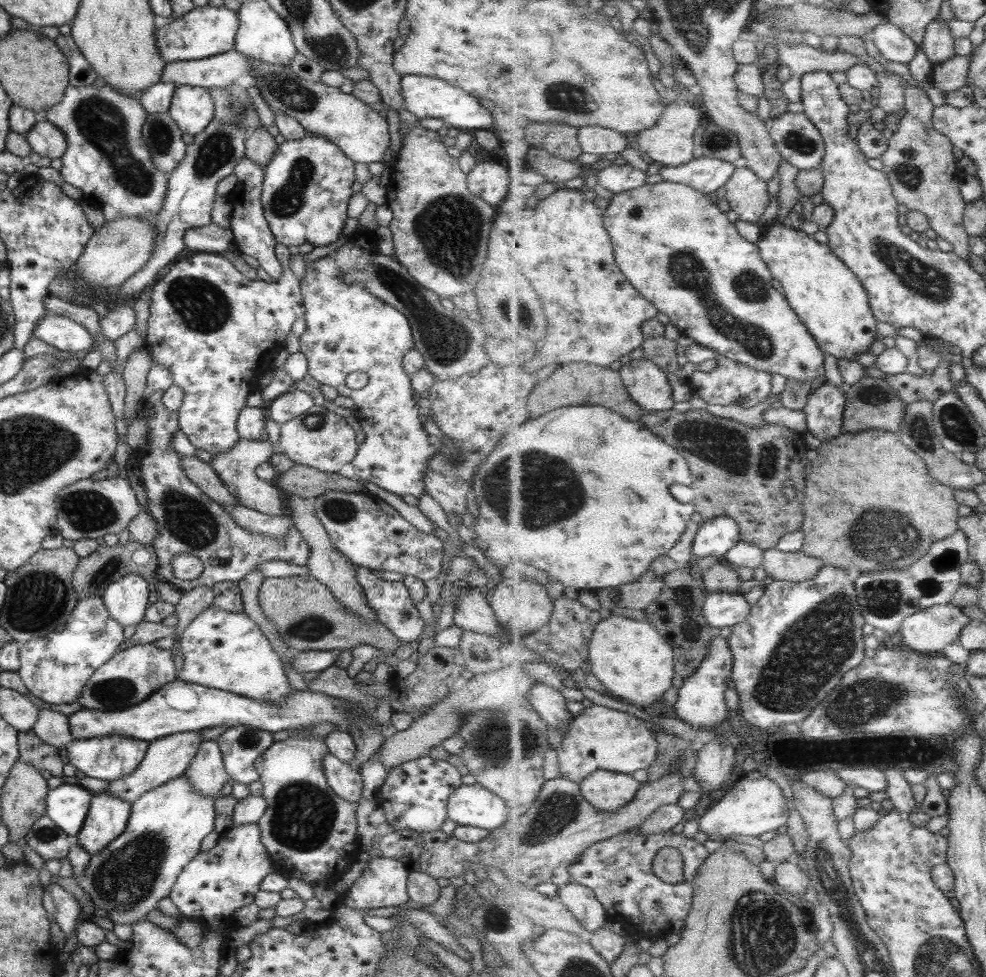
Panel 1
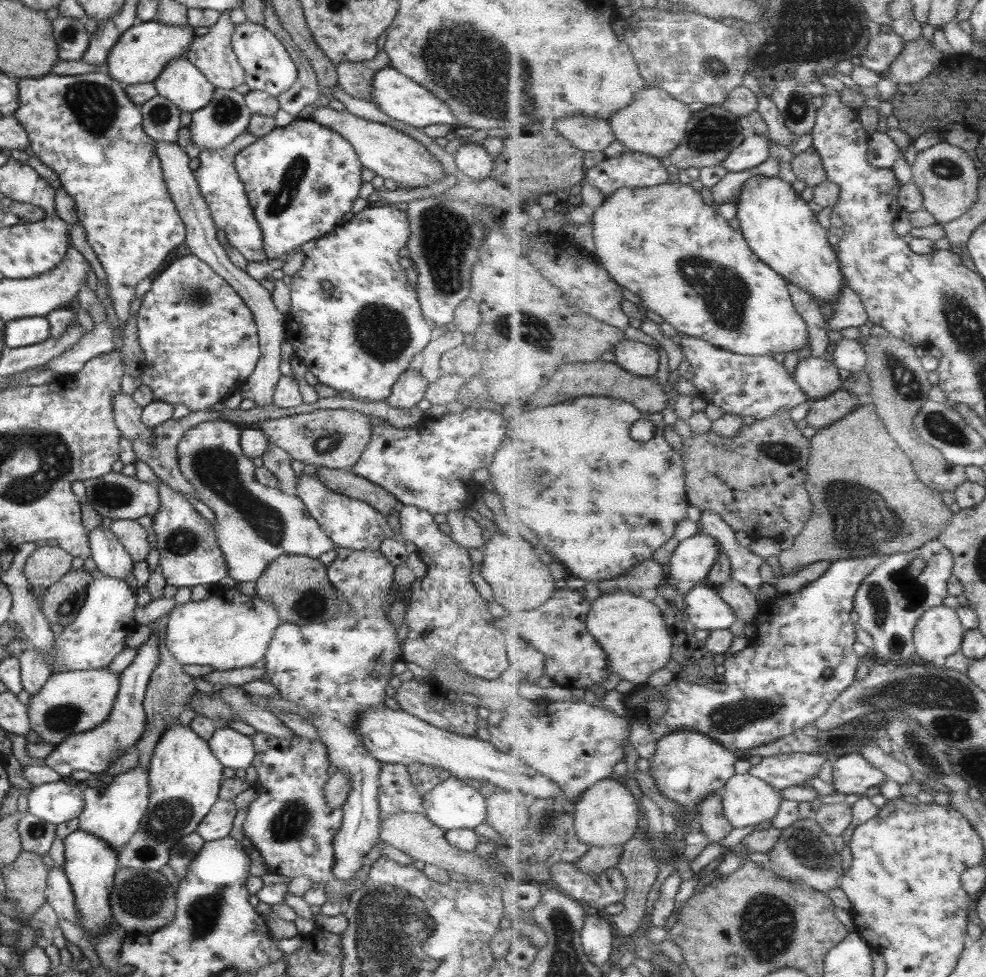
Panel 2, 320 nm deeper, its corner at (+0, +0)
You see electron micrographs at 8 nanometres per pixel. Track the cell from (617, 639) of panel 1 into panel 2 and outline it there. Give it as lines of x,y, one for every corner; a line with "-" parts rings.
627,591
601,593
587,614
589,633
607,654
609,670
635,686
647,685
651,677
667,668
673,652
673,638
667,632
665,617
652,595
639,596

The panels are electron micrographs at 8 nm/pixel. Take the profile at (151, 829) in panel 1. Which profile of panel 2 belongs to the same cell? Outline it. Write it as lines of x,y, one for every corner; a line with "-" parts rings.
174,724
161,733
152,750
148,780
148,803
137,830
129,837
127,844
118,854
117,868
134,868
137,871
158,871
167,862
168,850
181,838
195,830
197,823
207,814
218,799
220,782
223,780
222,767
213,756
207,741
199,738
189,725

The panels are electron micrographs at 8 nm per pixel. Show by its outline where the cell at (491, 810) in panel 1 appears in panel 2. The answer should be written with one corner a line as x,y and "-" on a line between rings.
449,777
421,795
422,812
443,830
475,828
486,815
485,791
468,786
463,780

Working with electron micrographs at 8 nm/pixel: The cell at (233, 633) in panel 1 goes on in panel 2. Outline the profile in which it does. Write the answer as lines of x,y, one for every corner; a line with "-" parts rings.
228,587
223,588
222,595
220,596
210,596
205,600
198,600
193,602
189,599
187,602
183,604
176,604
174,607
168,612
166,623
165,623
165,640
164,644
167,648
167,651
175,658
175,661
183,666
183,665
191,665
191,666
209,666
213,671
225,672
225,670
233,670
233,668
245,668
245,667
253,667
253,665
261,660
265,654
265,648
267,648
267,644
269,644
269,640
271,640
271,636
273,636
273,632
277,629
277,625
279,625
280,618
277,612
277,609
274,607
273,603
267,603
263,599
260,599
255,593
253,594
245,594
243,592
242,587

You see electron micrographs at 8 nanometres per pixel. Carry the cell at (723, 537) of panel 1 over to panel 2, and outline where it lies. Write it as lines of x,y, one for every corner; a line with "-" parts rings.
698,533
686,538
675,549
670,562
670,576
674,581
697,582
707,578
720,552
723,550
720,540

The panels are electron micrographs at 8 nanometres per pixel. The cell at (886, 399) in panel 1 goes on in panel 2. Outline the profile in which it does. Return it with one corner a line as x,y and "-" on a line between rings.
841,388
839,391
832,392
825,399
812,400
805,420
811,427
817,430
822,429
841,420
861,404
863,401
859,396

